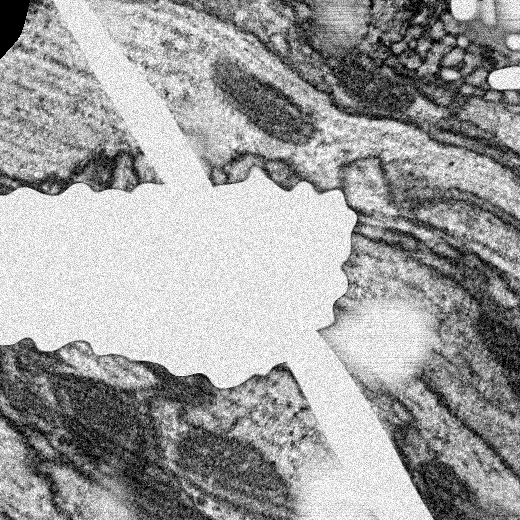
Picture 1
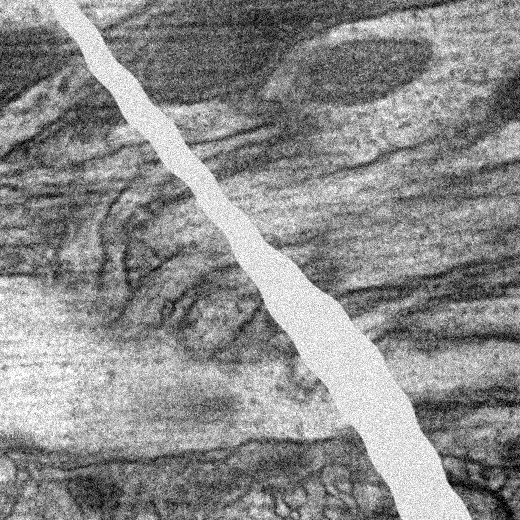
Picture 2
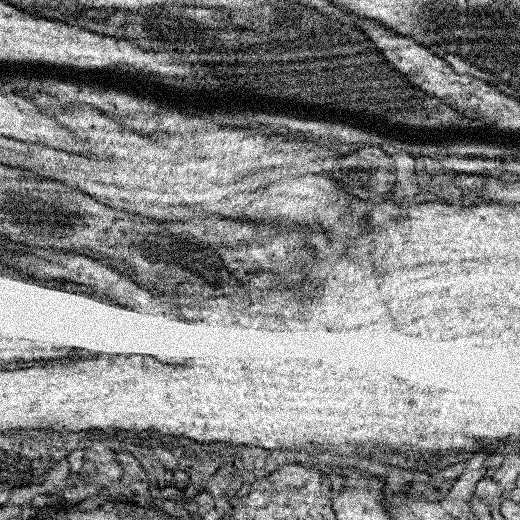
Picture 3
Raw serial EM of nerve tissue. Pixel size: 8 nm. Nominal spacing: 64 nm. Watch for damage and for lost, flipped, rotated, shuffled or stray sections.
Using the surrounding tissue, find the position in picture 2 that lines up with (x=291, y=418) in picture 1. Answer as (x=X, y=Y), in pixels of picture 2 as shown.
(x=382, y=134)

